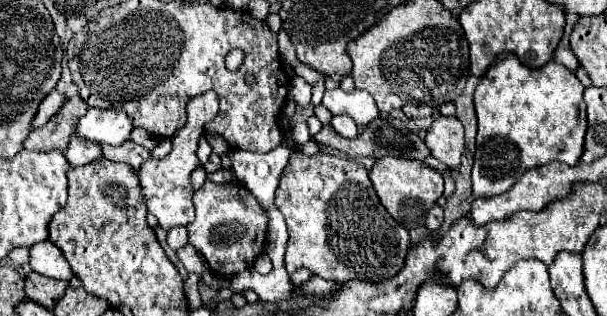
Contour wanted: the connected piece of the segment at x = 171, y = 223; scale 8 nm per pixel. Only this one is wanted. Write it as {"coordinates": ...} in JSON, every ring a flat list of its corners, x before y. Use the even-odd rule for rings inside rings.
{"coordinates":[[206,92,198,98,192,98,186,108,186,124,180,130,180,134,176,134,172,138,172,152,164,160,152,158,150,162,144,162,138,170,146,206,158,218,158,224,164,230,172,230,176,226,186,226,194,220,194,206,192,206,194,188,190,184,190,174,196,166,200,166,198,158,196,158,196,148,198,148,198,140,204,132,204,124,210,122,216,114,218,114,218,96,214,92]]}

